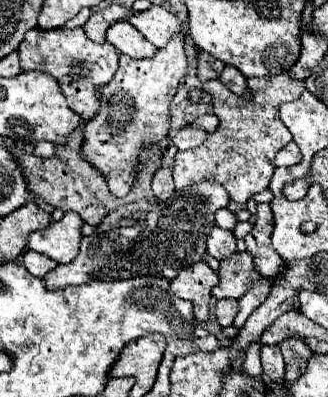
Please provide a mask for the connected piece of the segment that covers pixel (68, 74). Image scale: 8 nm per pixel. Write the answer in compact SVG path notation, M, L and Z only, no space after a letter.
M65 26L55 30L41 30L41 28L29 30L23 38L23 44L19 46L19 56L23 70L39 70L57 78L69 102L69 108L77 116L83 116L83 120L89 120L91 116L97 114L99 108L97 88L107 84L119 66L115 46L107 42L95 44L85 36L83 28L65 28Z

